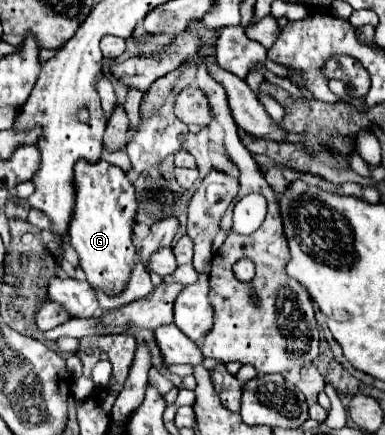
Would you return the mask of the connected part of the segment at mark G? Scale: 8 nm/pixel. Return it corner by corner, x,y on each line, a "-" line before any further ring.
86,161
76,163
76,205
68,231
70,245
78,255
78,263
86,273
90,286
101,289
108,295
120,295
126,289
130,273
138,261
132,241
136,213
136,189
120,167
106,161
100,161
96,165
90,165

